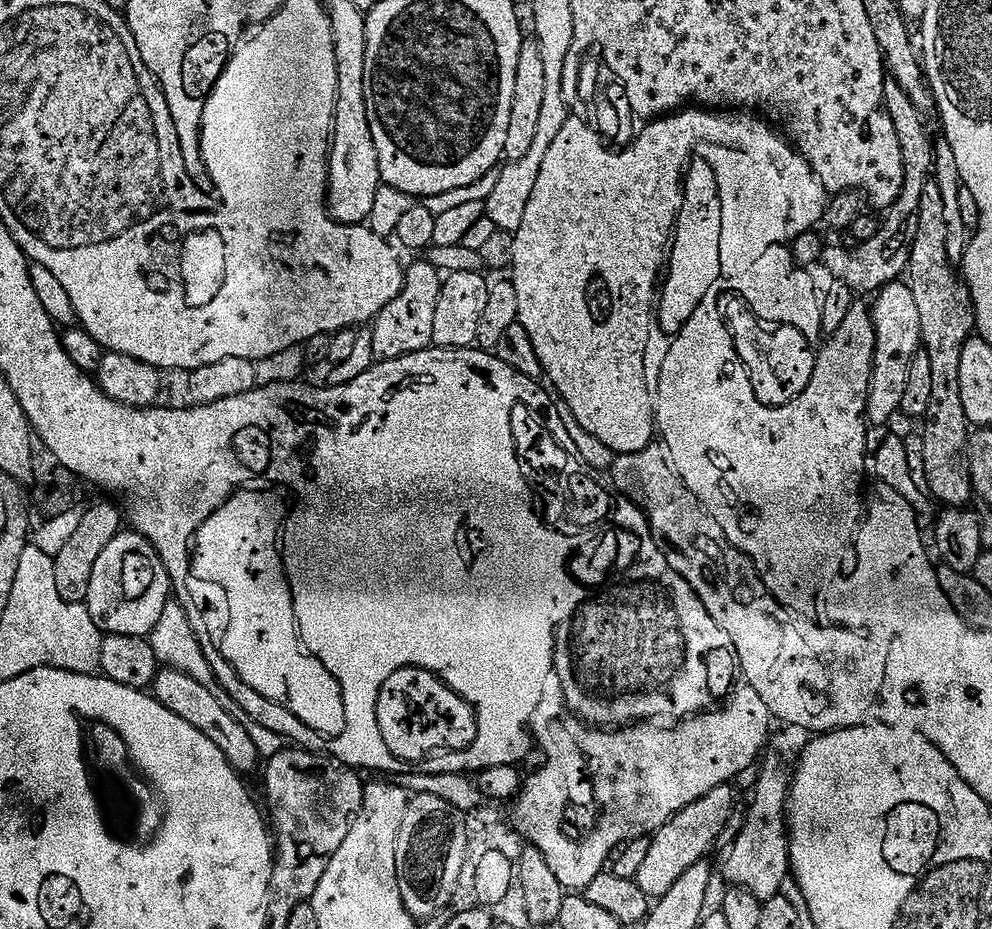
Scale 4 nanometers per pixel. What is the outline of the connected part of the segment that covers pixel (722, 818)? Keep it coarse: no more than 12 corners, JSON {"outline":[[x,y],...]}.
{"outline":[[732,784],[690,802],[650,837],[635,878],[659,898],[720,840]]}

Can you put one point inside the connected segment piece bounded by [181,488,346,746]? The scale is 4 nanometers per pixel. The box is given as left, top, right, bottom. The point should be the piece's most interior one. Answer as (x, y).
(260, 643)

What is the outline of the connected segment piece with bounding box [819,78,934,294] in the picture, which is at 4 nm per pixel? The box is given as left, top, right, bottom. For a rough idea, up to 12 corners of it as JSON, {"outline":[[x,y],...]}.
{"outline":[[888,78],[884,109],[904,181],[870,242],[825,247],[819,263],[856,292],[907,273],[934,138],[910,94]]}

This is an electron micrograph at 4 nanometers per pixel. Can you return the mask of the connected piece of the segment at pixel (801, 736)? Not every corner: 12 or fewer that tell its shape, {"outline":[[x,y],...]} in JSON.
{"outline":[[791,726],[759,761],[724,876],[761,902],[790,874],[792,779],[810,736]]}

